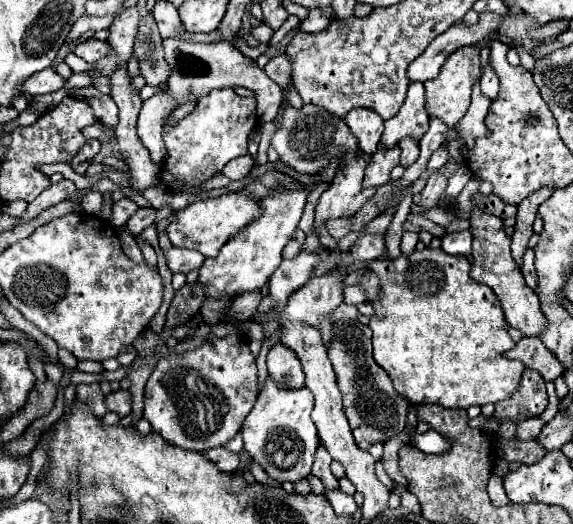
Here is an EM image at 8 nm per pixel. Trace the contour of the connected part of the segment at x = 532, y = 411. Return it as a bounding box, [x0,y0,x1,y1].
[494,368,548,422]

